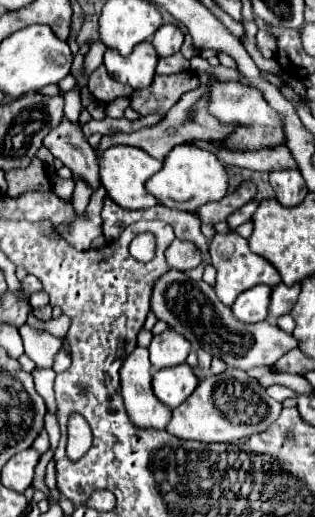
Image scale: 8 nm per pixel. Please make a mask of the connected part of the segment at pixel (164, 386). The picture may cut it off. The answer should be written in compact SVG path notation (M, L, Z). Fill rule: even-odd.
M187 363L153 373L153 393L167 407L179 407L197 387L197 377Z

